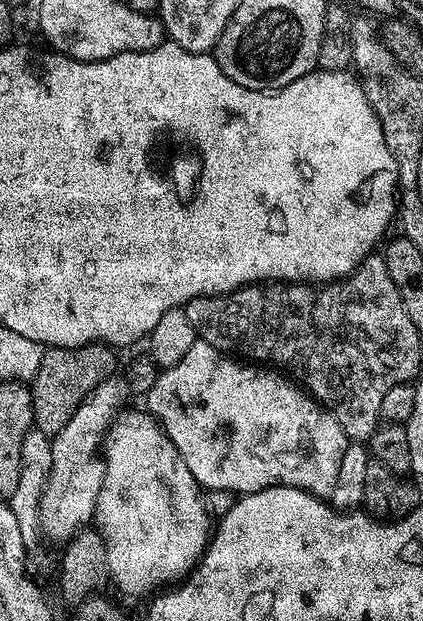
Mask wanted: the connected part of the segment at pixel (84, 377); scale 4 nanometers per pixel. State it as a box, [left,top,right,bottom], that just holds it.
[33,344,117,435]

